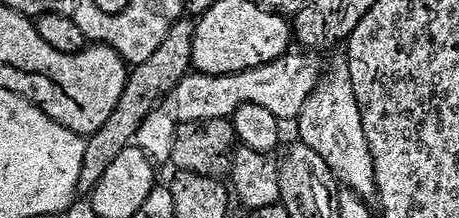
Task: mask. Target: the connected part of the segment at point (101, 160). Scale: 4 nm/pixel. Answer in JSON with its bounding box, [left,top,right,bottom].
[77,18,196,198]

